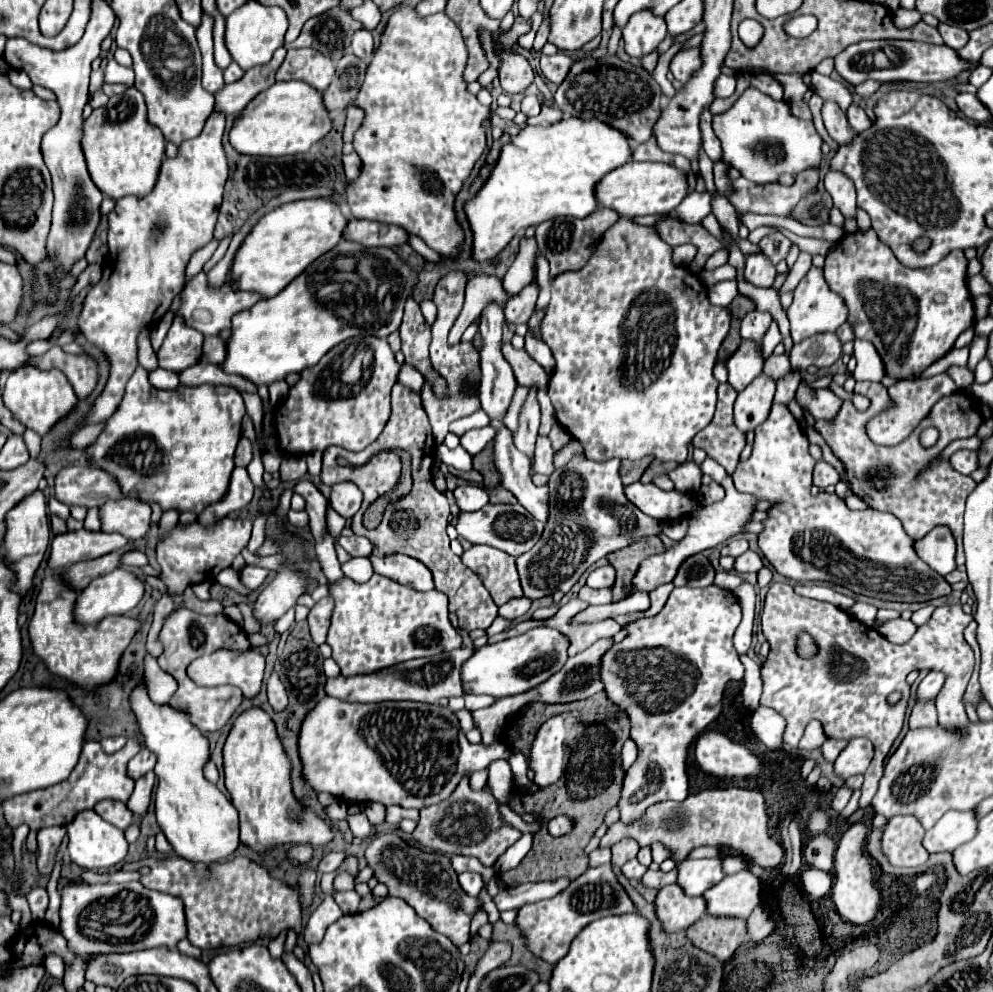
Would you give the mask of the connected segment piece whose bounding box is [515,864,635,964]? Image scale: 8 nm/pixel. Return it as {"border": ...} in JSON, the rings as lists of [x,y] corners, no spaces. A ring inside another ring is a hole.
{"border":[[[603,864],[583,872],[579,878],[575,878],[569,884],[569,888],[559,892],[555,898],[521,906],[517,910],[515,924],[527,942],[527,950],[537,958],[555,964],[567,954],[569,942],[579,934],[583,926],[587,926],[597,918],[611,916],[611,914],[625,914],[625,912],[635,912],[635,908],[629,896],[625,894],[625,890],[615,880],[611,864]]]}

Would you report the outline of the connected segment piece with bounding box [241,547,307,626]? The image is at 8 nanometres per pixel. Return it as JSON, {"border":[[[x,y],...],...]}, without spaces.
{"border":[[[247,547],[241,552],[246,564],[257,566],[269,566],[277,570],[275,582],[271,582],[257,598],[253,604],[253,616],[259,620],[261,626],[273,624],[279,620],[289,608],[297,604],[297,598],[305,592],[307,580],[303,580],[295,570],[285,566],[283,556],[267,556],[267,558],[257,558],[257,554],[252,554]]]}

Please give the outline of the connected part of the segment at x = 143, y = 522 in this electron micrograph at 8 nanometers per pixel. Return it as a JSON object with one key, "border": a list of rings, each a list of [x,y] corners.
{"border":[[[129,498],[109,500],[99,506],[99,520],[103,532],[119,532],[129,540],[137,540],[149,530],[151,506]]]}

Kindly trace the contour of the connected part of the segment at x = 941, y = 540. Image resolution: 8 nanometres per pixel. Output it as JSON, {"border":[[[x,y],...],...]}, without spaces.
{"border":[[[935,526],[925,538],[915,540],[913,548],[937,574],[945,576],[955,570],[955,538],[947,526]]]}

